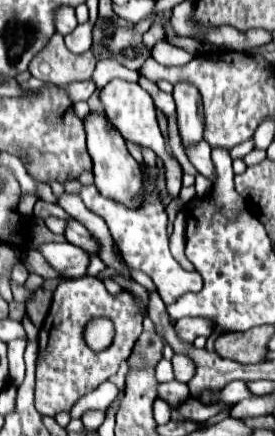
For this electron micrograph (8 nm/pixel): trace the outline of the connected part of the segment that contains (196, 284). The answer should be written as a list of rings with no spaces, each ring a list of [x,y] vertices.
[[[141,163],[141,171],[143,171],[143,199],[141,199],[141,205],[137,205],[133,209],[129,209],[127,205],[121,205],[119,201],[103,197],[95,185],[83,185],[79,195],[87,209],[91,209],[93,213],[97,213],[99,217],[105,219],[125,263],[131,269],[143,271],[145,275],[149,275],[153,279],[163,303],[175,303],[185,293],[197,291],[203,285],[203,281],[197,271],[185,271],[173,259],[173,255],[169,251],[169,233],[167,233],[169,219],[167,219],[167,211],[165,211],[163,199],[157,189],[157,177],[149,177],[147,165],[143,165],[143,163]]]

